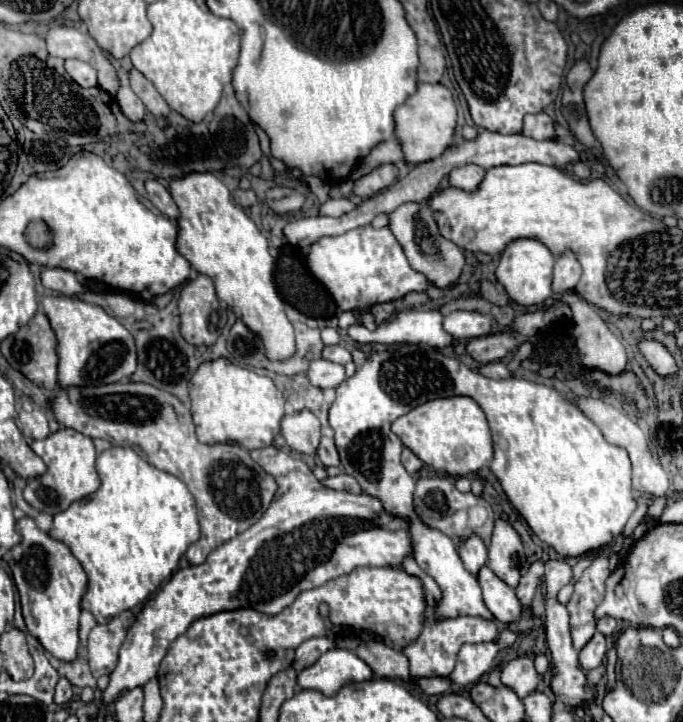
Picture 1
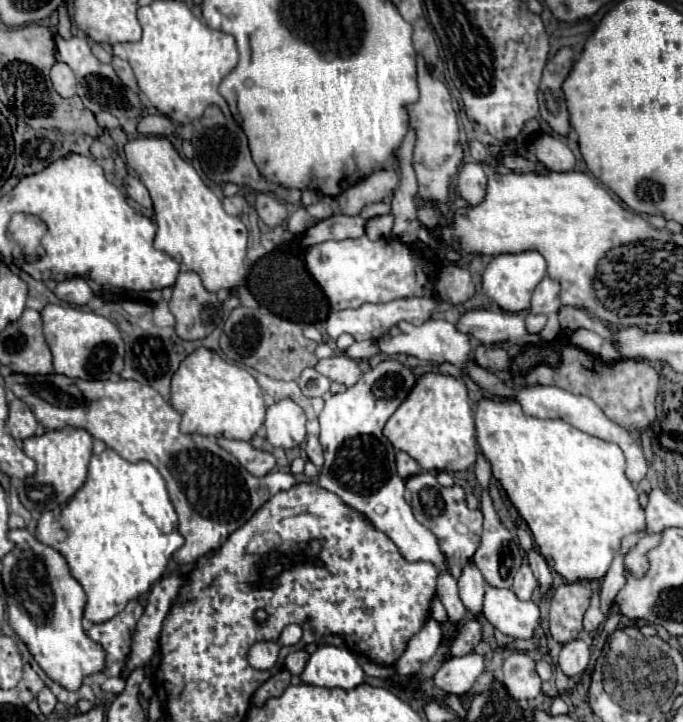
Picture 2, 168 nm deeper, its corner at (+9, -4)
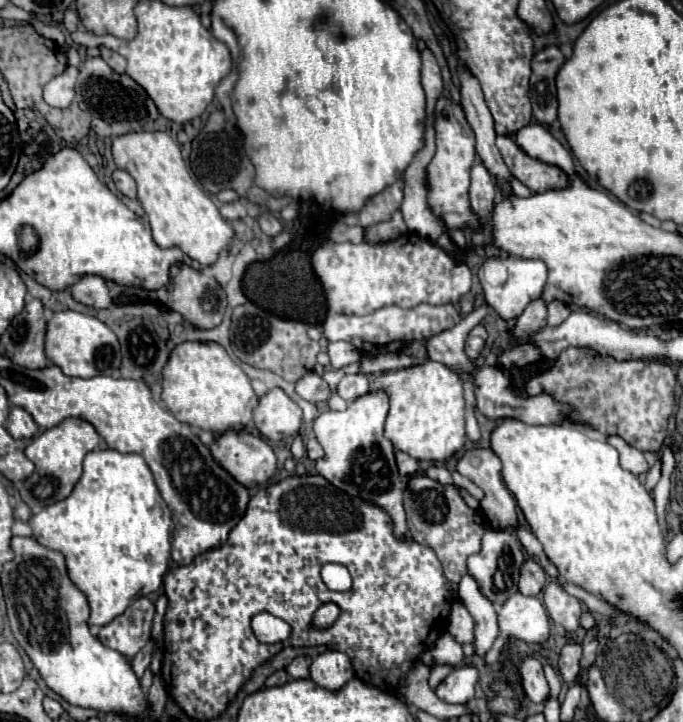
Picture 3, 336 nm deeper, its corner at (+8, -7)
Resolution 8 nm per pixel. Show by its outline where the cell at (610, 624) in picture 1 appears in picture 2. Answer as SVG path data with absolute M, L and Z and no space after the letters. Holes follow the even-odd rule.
M593 593L591 605L583 617L583 627L585 627L585 631L593 633L603 625L603 621L605 621L605 617L601 615L601 609L599 609L599 593Z

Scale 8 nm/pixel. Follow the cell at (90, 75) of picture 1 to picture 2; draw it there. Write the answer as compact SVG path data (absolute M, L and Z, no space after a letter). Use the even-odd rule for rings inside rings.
M55 63L51 67L51 83L61 97L73 97L75 95L77 83L75 83L75 75L67 63Z

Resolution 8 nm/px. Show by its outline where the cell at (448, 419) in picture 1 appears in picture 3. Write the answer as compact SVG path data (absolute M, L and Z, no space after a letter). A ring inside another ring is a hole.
M428 360L424 366L410 366L376 378L372 388L378 386L390 394L390 412L384 432L394 448L426 462L446 462L464 448L464 388L460 376L456 376L450 368Z

